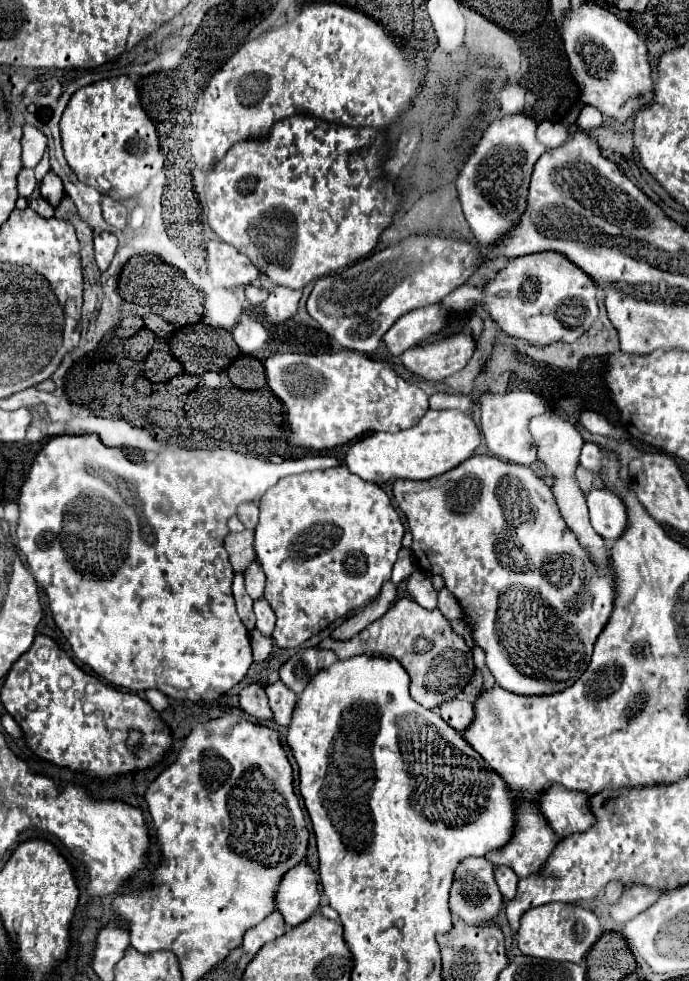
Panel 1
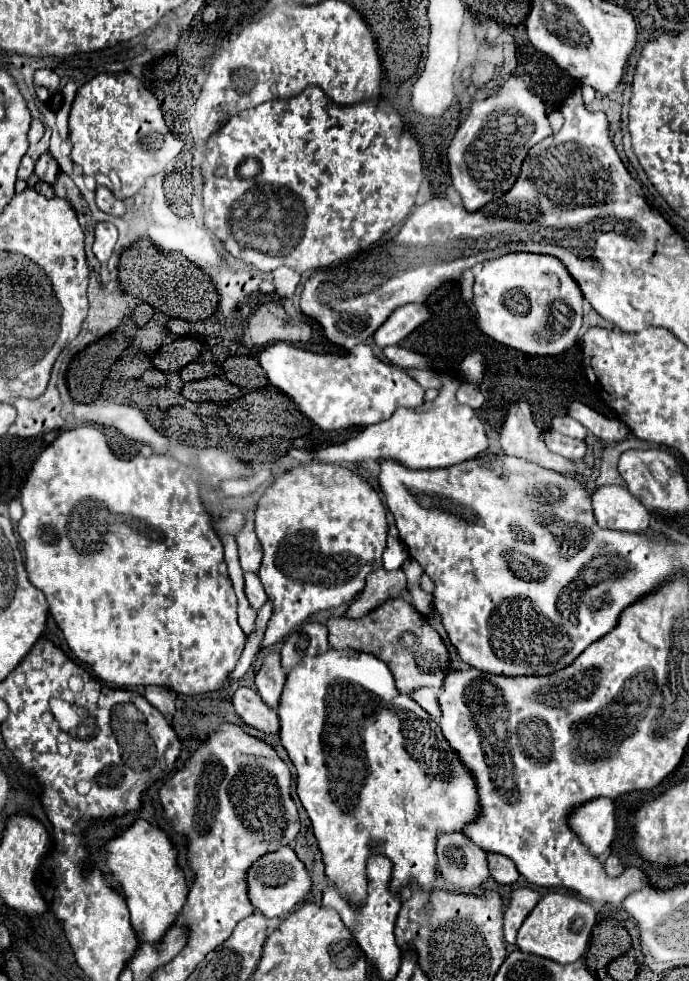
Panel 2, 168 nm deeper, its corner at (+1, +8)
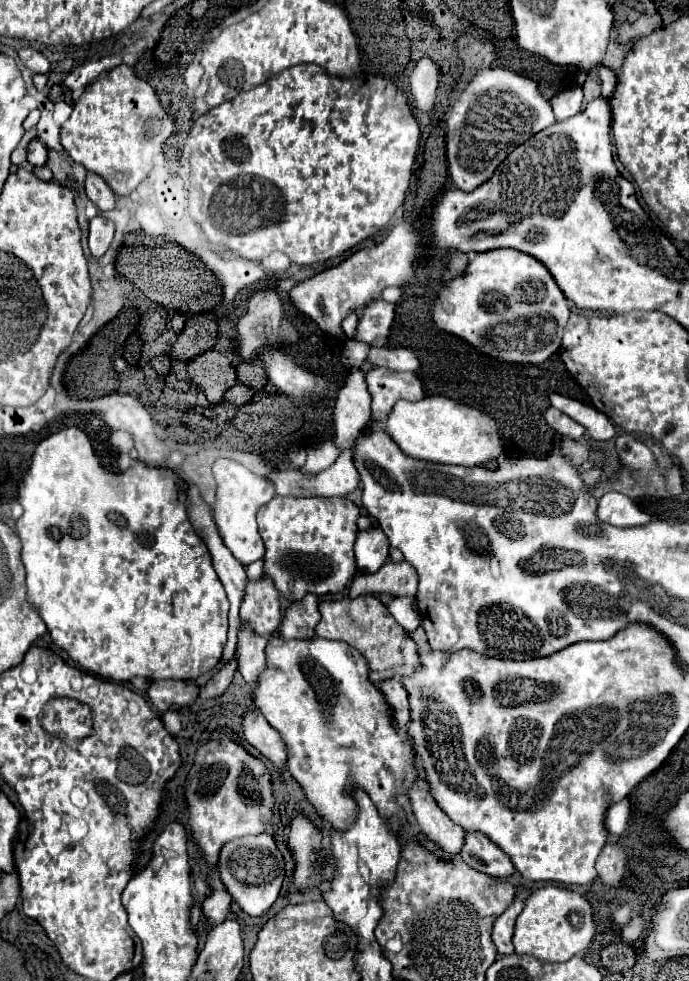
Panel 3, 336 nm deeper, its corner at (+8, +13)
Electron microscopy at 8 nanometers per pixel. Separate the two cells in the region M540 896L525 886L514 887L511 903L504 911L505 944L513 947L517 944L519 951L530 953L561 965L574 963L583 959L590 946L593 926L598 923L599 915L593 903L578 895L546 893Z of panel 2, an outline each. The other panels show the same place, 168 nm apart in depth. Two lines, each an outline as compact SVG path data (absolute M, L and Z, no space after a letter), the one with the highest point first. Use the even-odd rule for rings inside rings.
M525 886L514 887L510 896L511 903L504 911L504 940L505 944L513 947L516 944L517 933L519 928L531 913L535 904L540 900L539 892L536 892Z
M546 893L540 900L517 933L516 944L519 951L530 953L544 959L555 961L561 965L574 963L583 959L590 946L593 926L598 923L599 915L593 903L582 899L578 895Z

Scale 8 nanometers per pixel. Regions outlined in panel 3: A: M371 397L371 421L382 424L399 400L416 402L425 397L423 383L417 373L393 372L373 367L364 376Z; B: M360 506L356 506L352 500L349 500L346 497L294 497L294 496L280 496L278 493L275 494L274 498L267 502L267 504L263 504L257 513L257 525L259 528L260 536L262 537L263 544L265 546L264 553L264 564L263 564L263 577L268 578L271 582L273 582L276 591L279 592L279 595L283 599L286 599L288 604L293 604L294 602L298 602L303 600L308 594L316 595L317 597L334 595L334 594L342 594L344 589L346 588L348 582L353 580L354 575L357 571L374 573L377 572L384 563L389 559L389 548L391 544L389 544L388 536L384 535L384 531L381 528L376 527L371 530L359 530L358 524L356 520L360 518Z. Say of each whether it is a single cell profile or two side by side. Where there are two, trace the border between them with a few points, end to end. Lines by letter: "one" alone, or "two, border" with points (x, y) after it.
A: one
B: two, border (359, 530), (356, 533), (352, 549), (355, 555), (357, 570)

